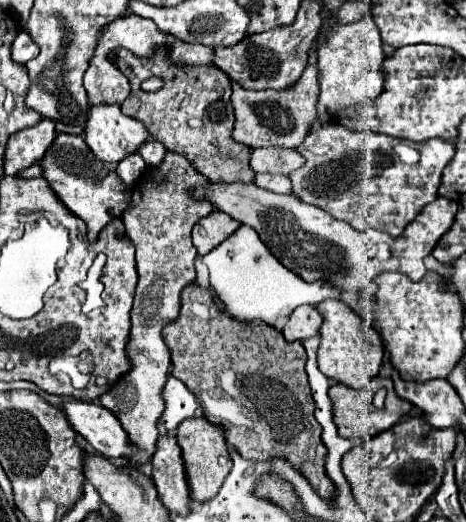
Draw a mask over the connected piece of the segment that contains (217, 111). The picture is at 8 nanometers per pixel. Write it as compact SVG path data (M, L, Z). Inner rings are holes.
M115 49L115 51L109 53L109 61L113 61L115 67L131 83L131 95L121 103L121 111L125 115L145 123L151 137L161 141L167 147L167 151L185 155L191 161L191 165L195 165L197 171L201 175L205 175L209 181L225 181L225 183L235 183L235 181L249 183L249 181L253 181L255 173L249 167L249 147L245 147L241 143L235 143L231 139L231 129L233 129L233 123L235 123L233 105L229 101L229 97L231 97L231 79L223 71L219 71L217 67L211 67L211 65L181 67L179 63L175 63L173 59L167 57L165 49L155 49L155 57L147 57L147 59L145 57L135 57L133 53L127 53L127 49ZM149 77L161 77L165 81L163 89L159 89L155 93L143 91L141 83Z

